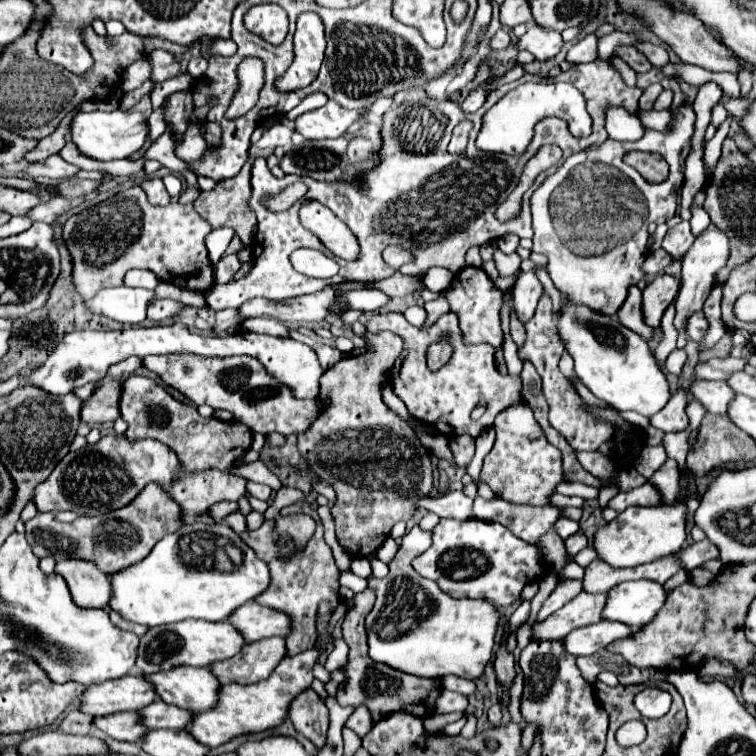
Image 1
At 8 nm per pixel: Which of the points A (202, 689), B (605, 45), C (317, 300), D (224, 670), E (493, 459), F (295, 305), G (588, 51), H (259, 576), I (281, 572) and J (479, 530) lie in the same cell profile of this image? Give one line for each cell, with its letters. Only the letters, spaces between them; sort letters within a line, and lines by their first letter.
A
B
C F
D
E
G
H
I
J

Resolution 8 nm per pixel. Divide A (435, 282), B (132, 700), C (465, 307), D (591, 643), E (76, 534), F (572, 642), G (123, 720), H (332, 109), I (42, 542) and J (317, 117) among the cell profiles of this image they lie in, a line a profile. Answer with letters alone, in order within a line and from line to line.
A
B
C
D F
E I
G
H J

